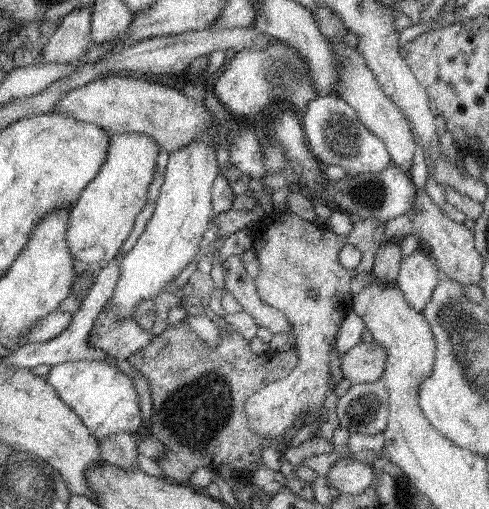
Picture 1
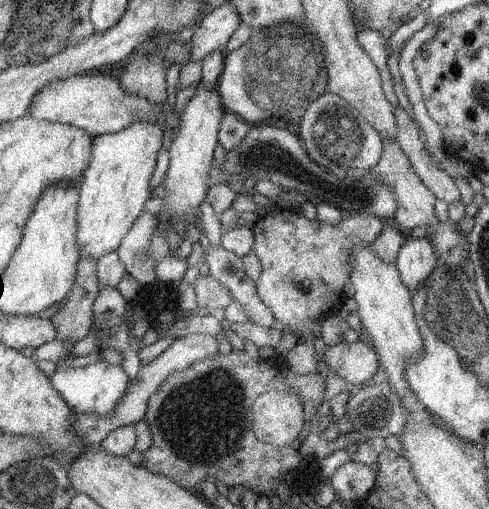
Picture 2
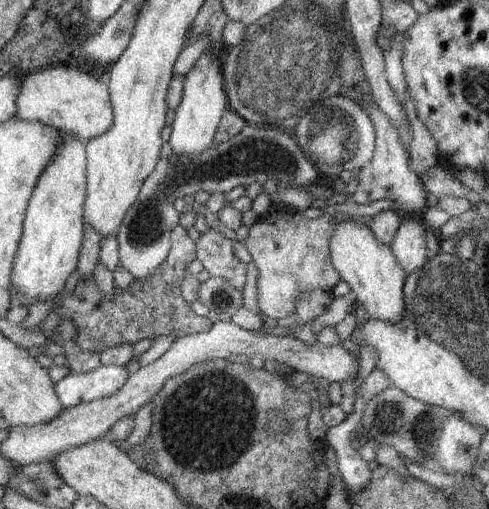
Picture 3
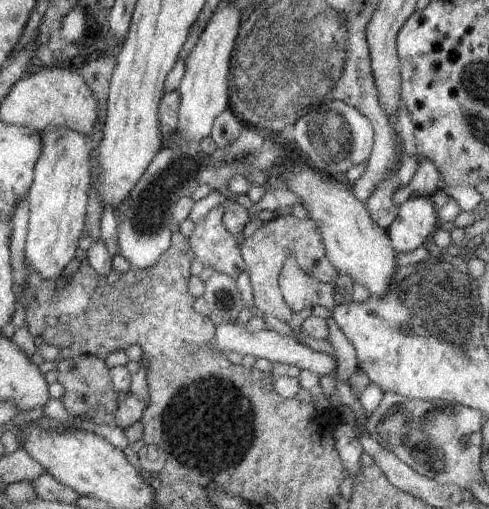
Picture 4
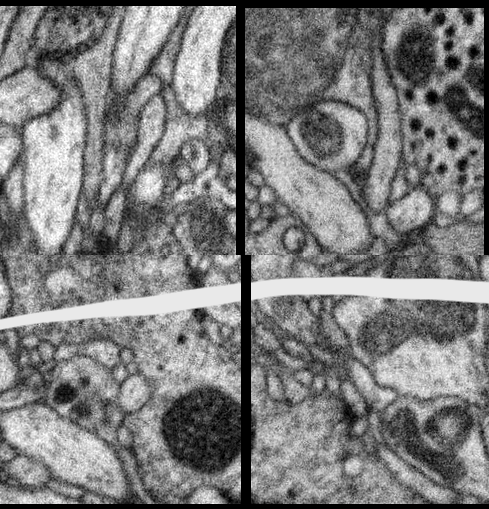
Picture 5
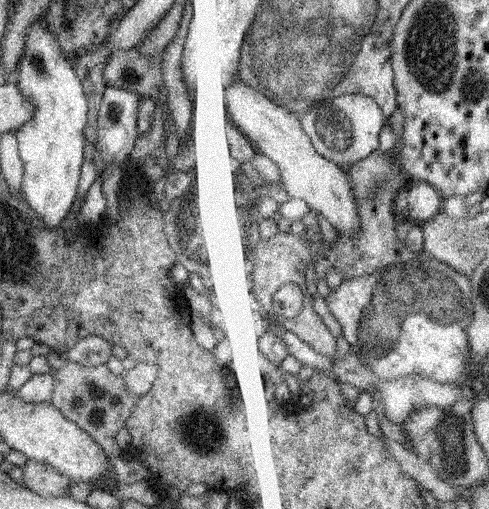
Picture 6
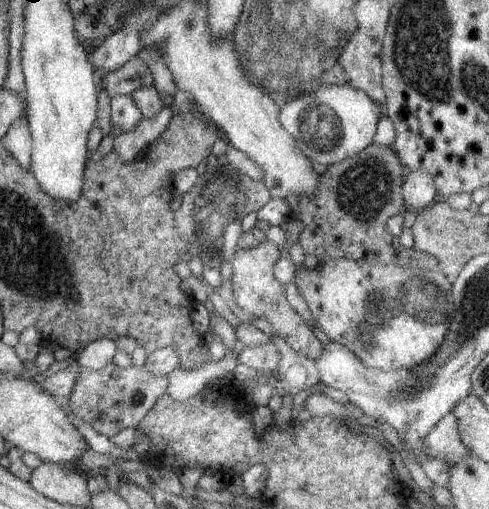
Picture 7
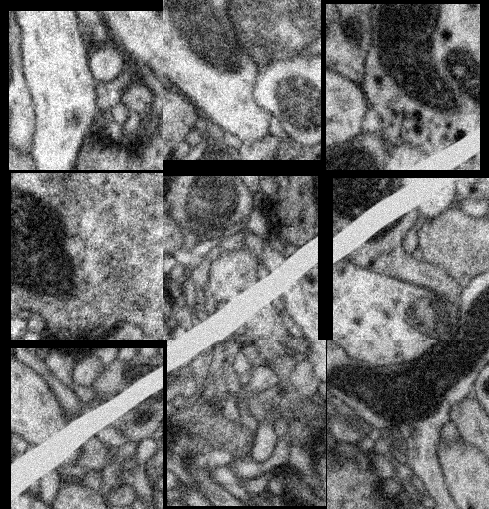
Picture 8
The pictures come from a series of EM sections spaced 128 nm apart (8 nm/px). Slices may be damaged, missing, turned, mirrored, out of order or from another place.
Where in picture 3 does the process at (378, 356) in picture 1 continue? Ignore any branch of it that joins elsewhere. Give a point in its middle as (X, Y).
(87, 422)

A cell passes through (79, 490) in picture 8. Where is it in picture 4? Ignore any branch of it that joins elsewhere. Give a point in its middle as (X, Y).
(19, 467)

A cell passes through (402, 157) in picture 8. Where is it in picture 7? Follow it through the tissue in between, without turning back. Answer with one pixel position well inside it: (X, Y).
(418, 188)

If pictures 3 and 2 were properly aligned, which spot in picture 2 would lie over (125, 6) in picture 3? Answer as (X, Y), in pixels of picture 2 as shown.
(125, 6)

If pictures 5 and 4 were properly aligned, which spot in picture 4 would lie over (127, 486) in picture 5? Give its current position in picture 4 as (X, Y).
(131, 485)

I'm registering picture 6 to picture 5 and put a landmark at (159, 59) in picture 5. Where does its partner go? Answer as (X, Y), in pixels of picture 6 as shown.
(158, 64)

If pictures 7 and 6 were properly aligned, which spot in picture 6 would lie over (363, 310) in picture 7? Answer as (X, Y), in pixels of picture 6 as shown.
(371, 309)

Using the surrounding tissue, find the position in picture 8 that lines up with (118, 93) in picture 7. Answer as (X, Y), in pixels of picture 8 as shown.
(120, 94)

